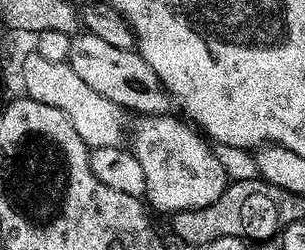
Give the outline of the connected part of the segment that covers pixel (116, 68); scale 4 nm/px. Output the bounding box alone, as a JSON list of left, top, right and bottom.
[67,33,175,116]

